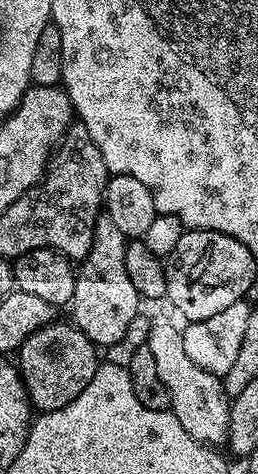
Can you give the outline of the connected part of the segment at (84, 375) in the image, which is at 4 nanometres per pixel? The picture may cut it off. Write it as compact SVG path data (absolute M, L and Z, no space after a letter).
M66 320L52 321L29 334L16 351L16 365L18 373L22 375L31 407L47 414L72 404L72 400L76 400L76 396L80 396L80 392L88 388L88 380L96 376L96 368L100 365L97 353L99 351L88 340L88 336L84 336L84 332L80 332L77 326Z

